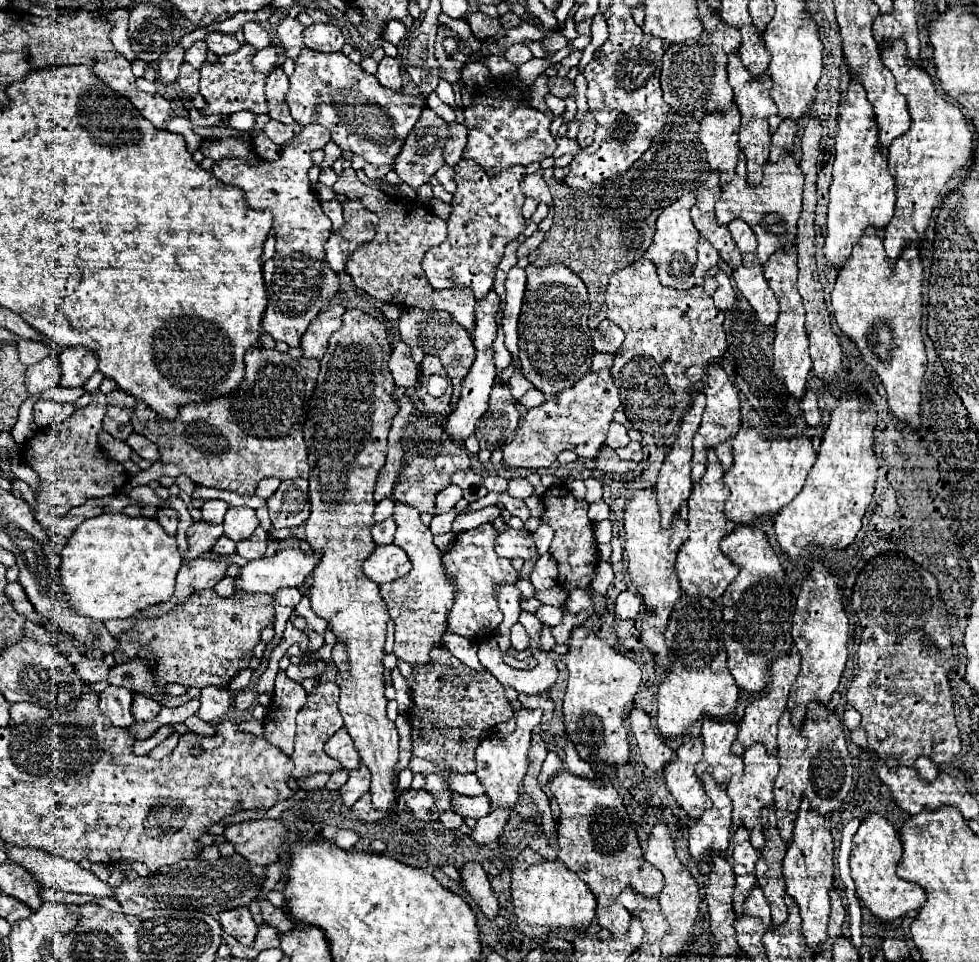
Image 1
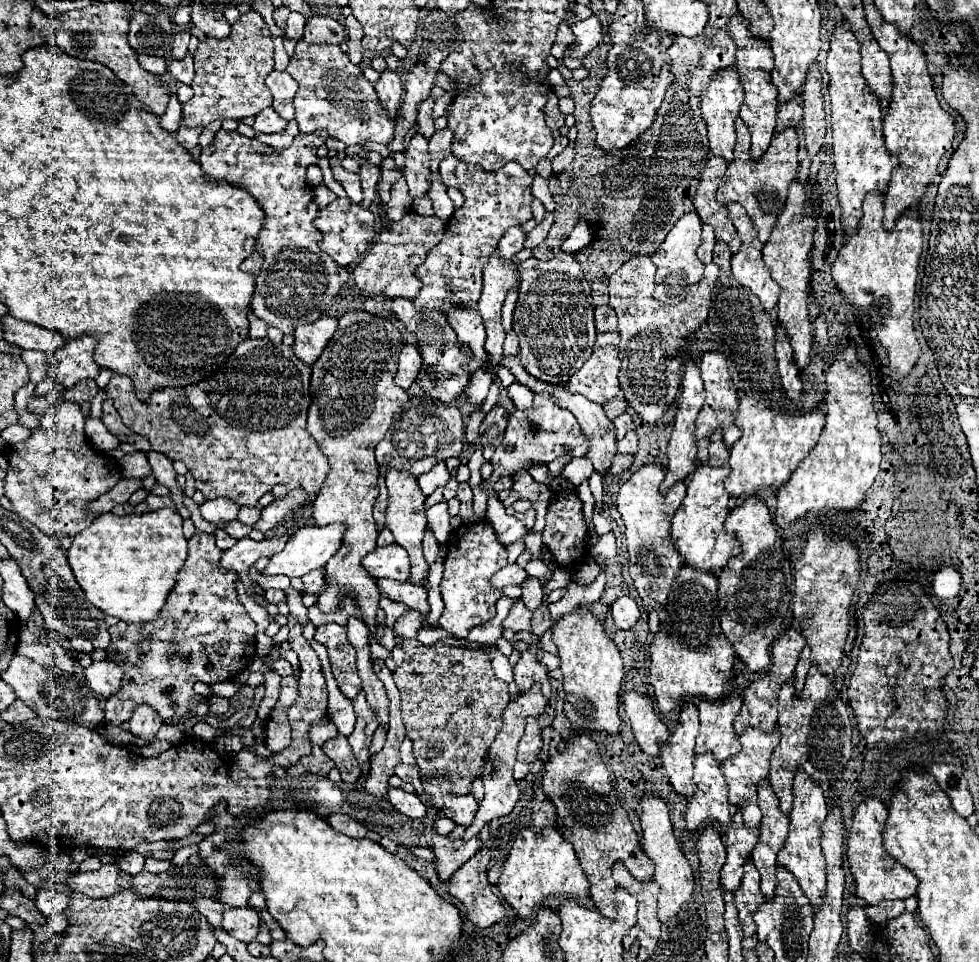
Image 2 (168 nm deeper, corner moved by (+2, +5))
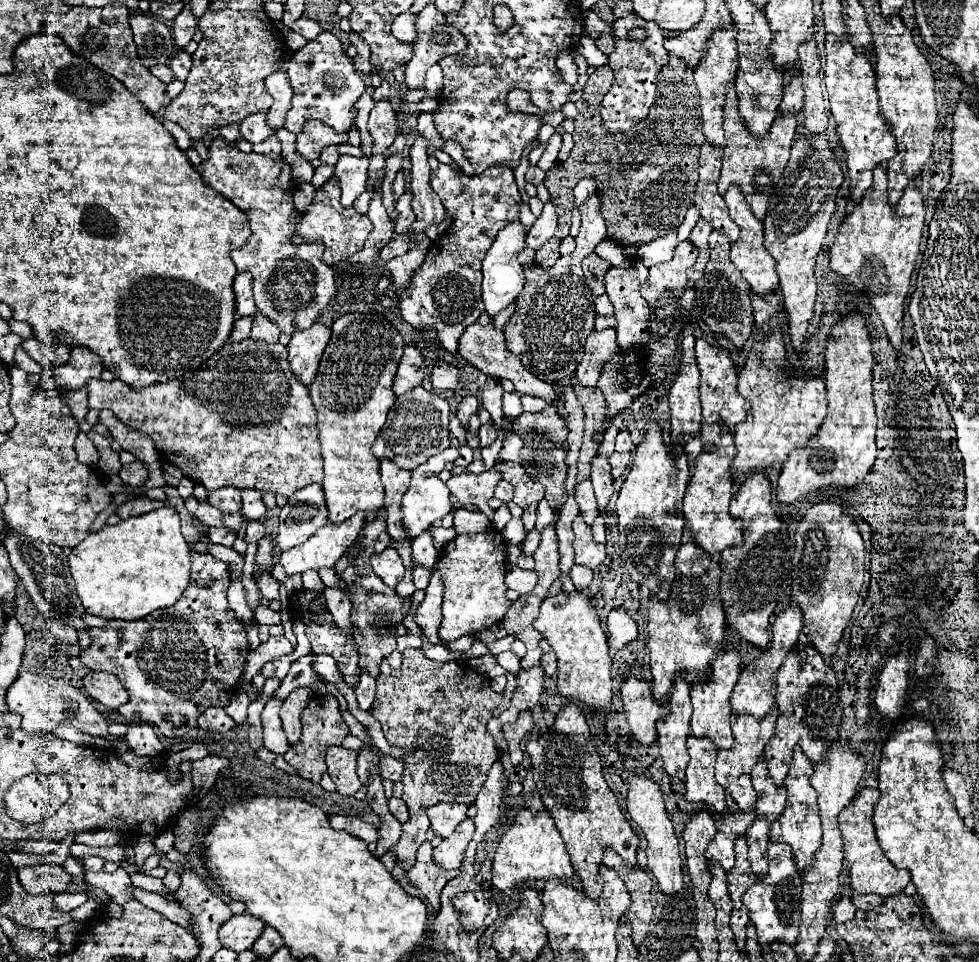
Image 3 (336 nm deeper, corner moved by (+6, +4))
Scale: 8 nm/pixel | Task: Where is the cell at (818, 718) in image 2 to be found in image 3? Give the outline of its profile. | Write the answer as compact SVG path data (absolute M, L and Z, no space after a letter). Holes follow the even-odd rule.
M812 645L804 649L804 657L798 655L796 649L788 653L788 657L782 661L778 669L778 693L776 693L776 705L778 705L778 721L774 735L770 737L764 759L768 761L770 775L776 785L784 783L784 777L788 773L790 761L792 761L792 749L798 743L802 751L810 757L812 763L820 761L824 757L824 751L828 745L832 745L834 739L840 735L840 721L842 721L842 709L838 699L838 683L836 675Z

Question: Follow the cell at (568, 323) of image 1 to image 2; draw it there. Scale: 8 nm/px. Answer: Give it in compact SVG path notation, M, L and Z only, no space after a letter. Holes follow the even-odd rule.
M556 254L552 260L542 262L536 258L520 262L520 290L518 304L514 310L514 332L520 340L520 362L526 372L546 384L566 384L572 372L580 370L580 364L588 360L596 340L594 328L594 306L590 302L590 284L586 282L580 264L570 254Z

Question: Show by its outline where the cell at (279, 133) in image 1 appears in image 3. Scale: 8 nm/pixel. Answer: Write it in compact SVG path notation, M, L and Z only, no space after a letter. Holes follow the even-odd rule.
M266 113L248 115L240 123L240 133L250 143L262 143L264 139L268 139L272 135L272 129L266 125Z

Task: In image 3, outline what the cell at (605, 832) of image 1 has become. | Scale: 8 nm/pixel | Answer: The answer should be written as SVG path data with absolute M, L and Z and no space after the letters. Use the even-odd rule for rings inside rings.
M574 703L564 705L556 715L556 721L550 727L548 735L536 739L530 737L526 751L532 761L532 775L538 793L542 795L544 807L556 821L556 827L570 853L572 867L582 881L584 893L590 899L598 899L602 889L598 867L602 863L604 849L614 847L614 851L634 867L640 839L632 831L628 819L622 815L614 793L602 777L600 755L590 741L590 729L582 711Z

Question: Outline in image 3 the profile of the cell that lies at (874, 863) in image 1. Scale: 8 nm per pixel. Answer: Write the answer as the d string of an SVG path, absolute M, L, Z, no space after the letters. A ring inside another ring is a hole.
M864 787L852 799L852 803L838 813L838 827L842 831L844 859L850 869L852 889L856 893L876 893L880 897L888 897L888 895L896 895L896 893L904 891L904 887L910 883L910 873L906 869L896 869L878 845L878 839L874 833L874 823L872 823L872 807L878 801L878 797L880 797L878 789Z

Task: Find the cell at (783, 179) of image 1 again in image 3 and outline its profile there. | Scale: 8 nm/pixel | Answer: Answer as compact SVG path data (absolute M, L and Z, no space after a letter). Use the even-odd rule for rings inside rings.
M732 79L728 83L728 89L726 89L726 105L724 105L726 145L724 145L724 153L722 153L722 175L720 175L718 191L724 195L728 185L736 183L742 189L746 201L750 203L752 213L758 219L764 219L772 189L776 187L776 181L780 179L780 175L788 163L794 131L796 131L796 117L794 115L778 115L766 137L750 135L750 131L746 129L744 119L740 117L740 111L738 111L738 99L736 99L734 79Z

